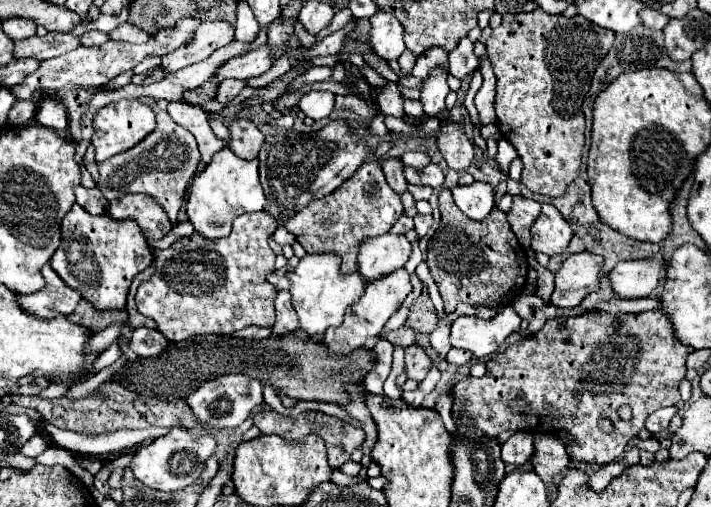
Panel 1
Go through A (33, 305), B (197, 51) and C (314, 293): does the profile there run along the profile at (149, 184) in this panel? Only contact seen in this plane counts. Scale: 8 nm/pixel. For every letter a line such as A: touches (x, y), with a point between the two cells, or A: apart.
A: apart
B: apart
C: apart

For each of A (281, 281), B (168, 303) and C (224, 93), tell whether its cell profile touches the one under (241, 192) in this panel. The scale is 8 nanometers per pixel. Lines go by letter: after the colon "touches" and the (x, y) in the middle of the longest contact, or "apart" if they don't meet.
A: apart
B: touches (231, 226)
C: apart

